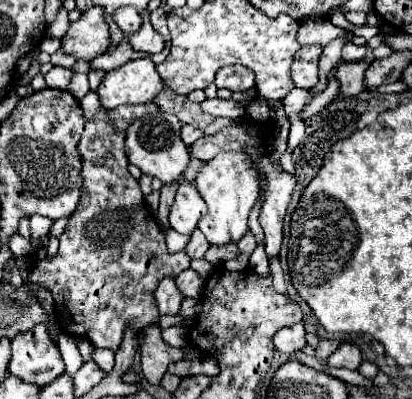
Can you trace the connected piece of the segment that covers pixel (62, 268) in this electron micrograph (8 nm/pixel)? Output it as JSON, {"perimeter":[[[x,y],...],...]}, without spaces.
{"perimeter":[[[89,90],[83,100],[79,102],[85,114],[85,132],[79,142],[79,152],[83,158],[83,196],[79,200],[77,210],[69,218],[65,232],[61,234],[61,244],[55,256],[47,256],[43,262],[31,264],[31,272],[27,276],[29,282],[37,282],[45,286],[55,300],[53,314],[59,322],[61,330],[75,336],[87,338],[97,348],[117,350],[123,340],[125,328],[133,328],[141,332],[147,326],[159,324],[159,310],[153,298],[159,282],[163,278],[175,278],[179,272],[189,268],[191,258],[185,252],[171,254],[165,246],[165,234],[157,226],[155,216],[147,210],[143,194],[139,190],[139,182],[129,174],[127,154],[125,154],[125,128],[137,120],[139,116],[153,114],[159,108],[149,102],[141,106],[119,106],[115,110],[107,110],[99,106],[99,98],[93,90]]]}

